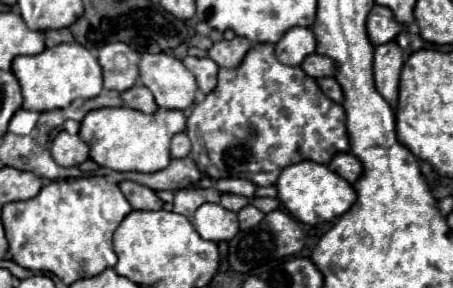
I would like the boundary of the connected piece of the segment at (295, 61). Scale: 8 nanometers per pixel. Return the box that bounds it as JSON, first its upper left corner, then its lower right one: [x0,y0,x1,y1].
[276,27,316,65]

